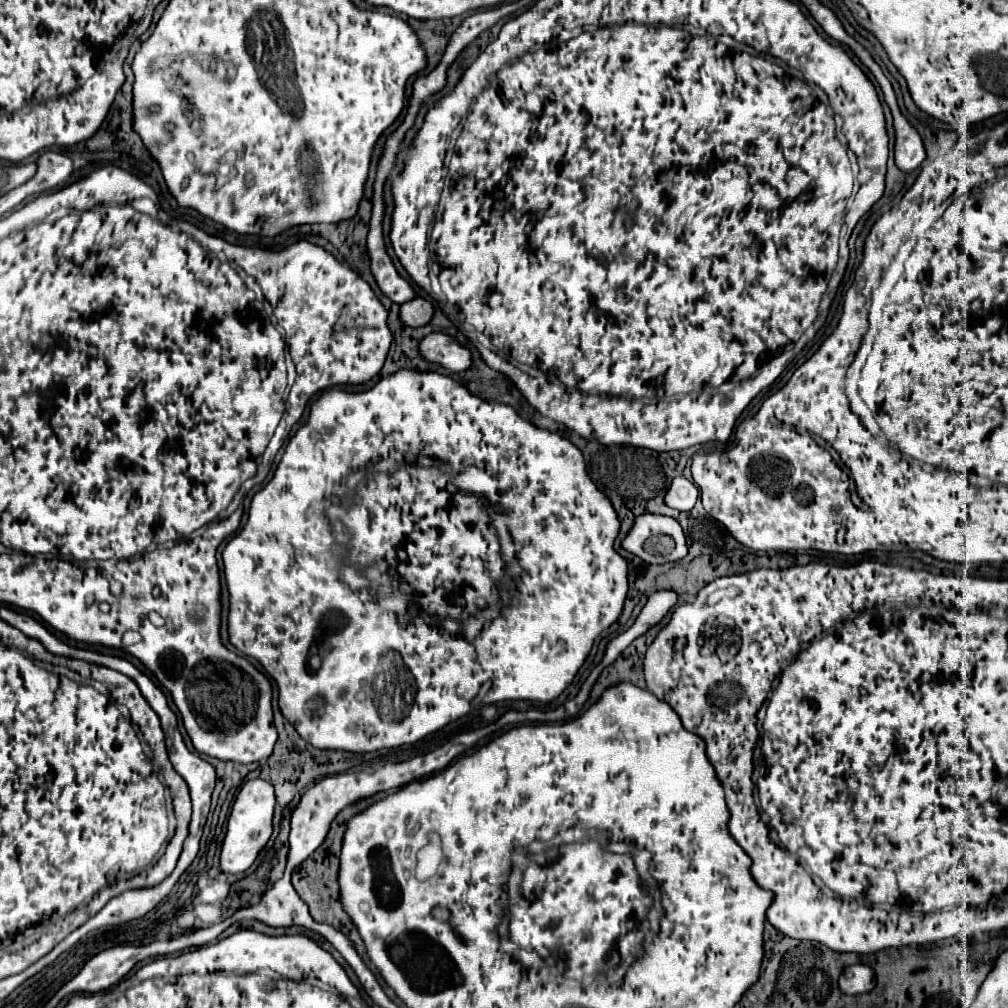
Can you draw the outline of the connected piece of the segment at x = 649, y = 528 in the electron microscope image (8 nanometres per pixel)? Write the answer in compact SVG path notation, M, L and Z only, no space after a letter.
M640 515L622 547L642 561L662 565L686 557L686 537L680 523L666 515Z

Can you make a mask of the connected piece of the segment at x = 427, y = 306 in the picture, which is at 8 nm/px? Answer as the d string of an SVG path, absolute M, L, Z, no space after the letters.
M416 297L416 299L400 305L400 317L410 327L422 327L422 325L428 325L432 321L434 307L430 301Z

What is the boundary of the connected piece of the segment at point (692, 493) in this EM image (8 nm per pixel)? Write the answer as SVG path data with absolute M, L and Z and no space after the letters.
M676 477L666 493L666 505L678 511L690 511L698 499L698 489L684 477Z

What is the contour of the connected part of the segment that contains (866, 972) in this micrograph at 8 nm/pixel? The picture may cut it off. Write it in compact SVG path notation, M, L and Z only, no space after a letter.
M850 965L840 975L840 989L846 995L868 993L876 987L876 973L870 965Z

